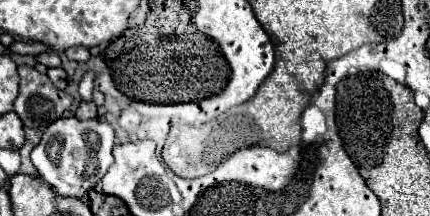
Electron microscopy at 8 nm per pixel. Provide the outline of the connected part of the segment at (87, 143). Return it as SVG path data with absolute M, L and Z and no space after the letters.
M59 118L43 132L41 142L31 152L31 162L37 168L41 180L57 194L83 198L113 164L113 138L113 128L105 120L95 118L81 122L77 118Z

